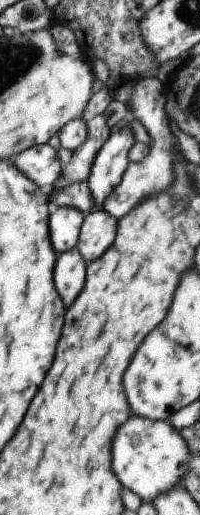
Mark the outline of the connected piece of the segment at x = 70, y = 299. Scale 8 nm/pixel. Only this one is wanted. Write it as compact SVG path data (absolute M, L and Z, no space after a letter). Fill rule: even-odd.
M77 248L66 251L58 257L54 267L54 283L66 307L72 305L78 293L82 291L84 277L86 277L86 263Z

